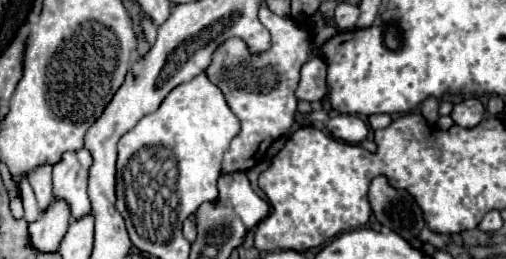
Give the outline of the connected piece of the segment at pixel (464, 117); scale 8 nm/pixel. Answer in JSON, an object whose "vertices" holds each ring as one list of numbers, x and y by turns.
{"vertices":[[468,98,464,102,458,102,452,110,452,120,458,124,458,126,464,126,464,128,474,128,482,118,484,118,486,110,482,106,482,102,478,98]]}

